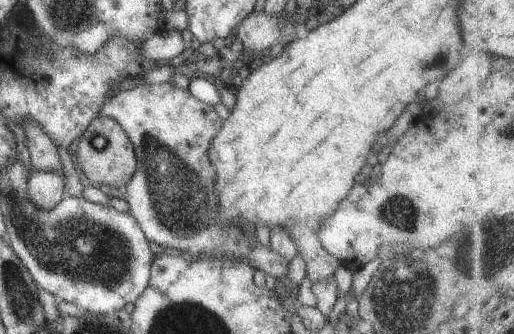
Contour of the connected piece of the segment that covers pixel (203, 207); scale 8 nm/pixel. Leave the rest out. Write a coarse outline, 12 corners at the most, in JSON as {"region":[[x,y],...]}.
{"region":[[173,82],[130,86],[97,116],[134,146],[128,213],[148,242],[283,257],[218,222],[208,158],[222,119]]}

